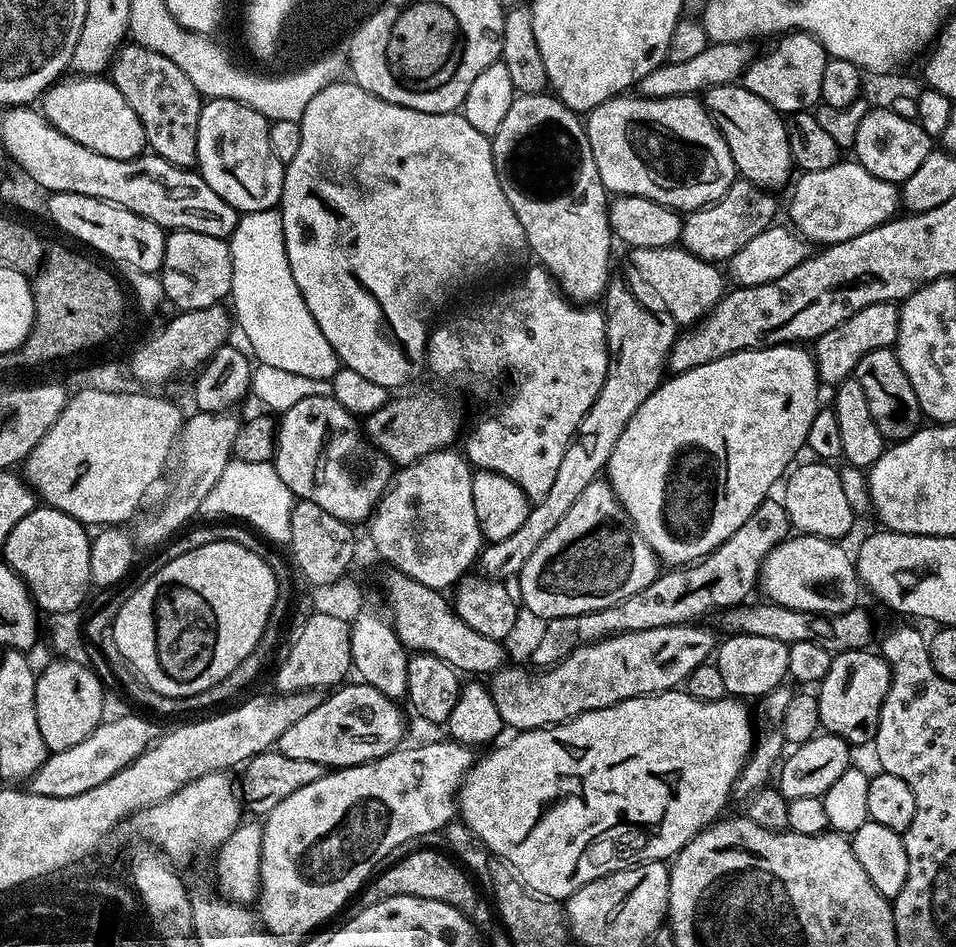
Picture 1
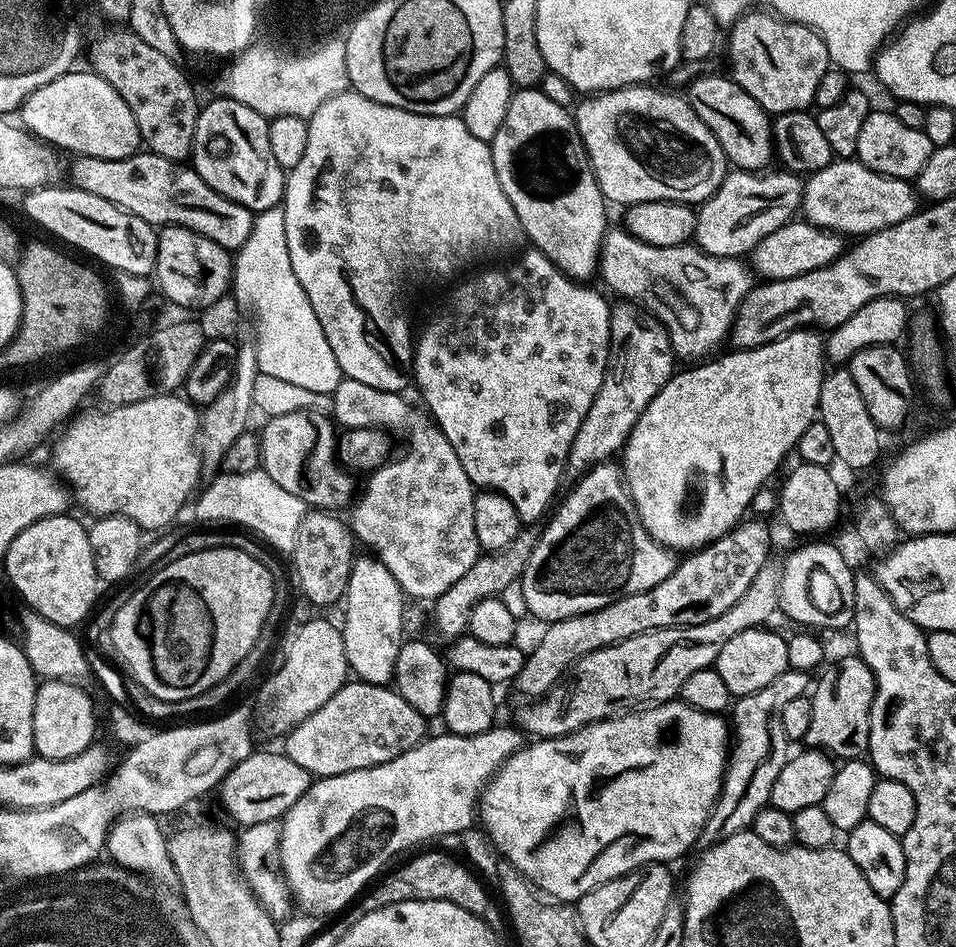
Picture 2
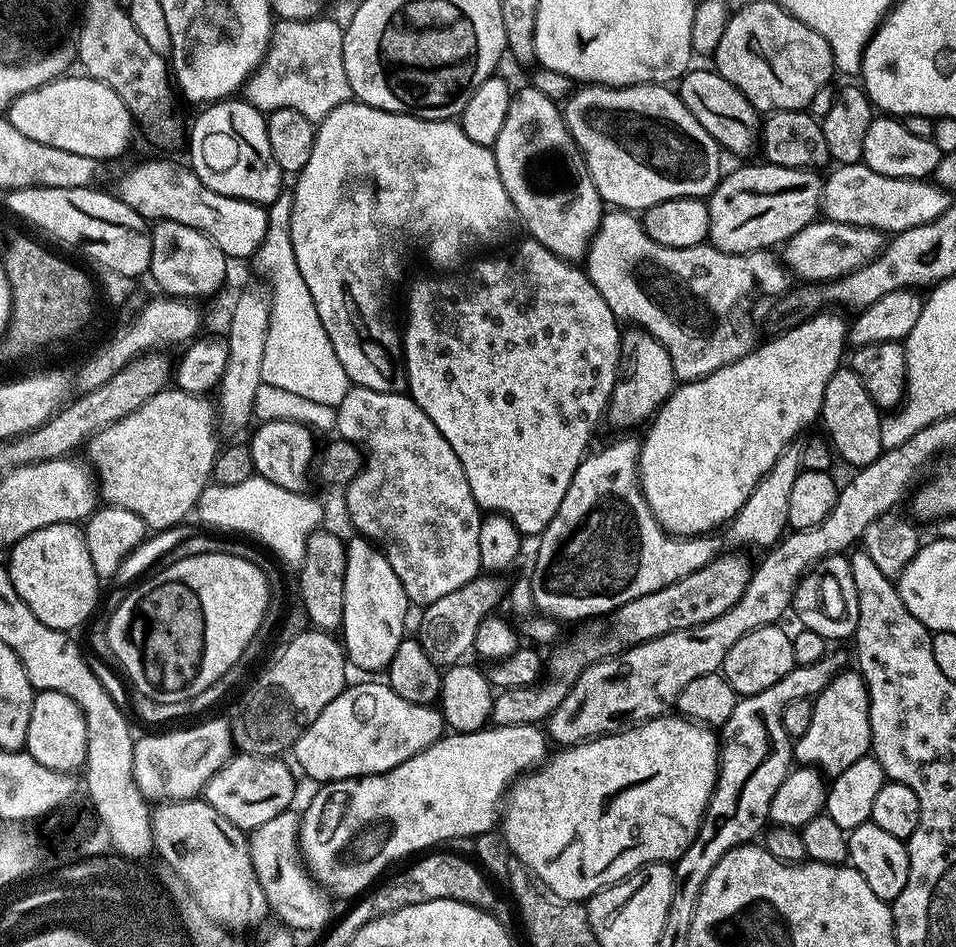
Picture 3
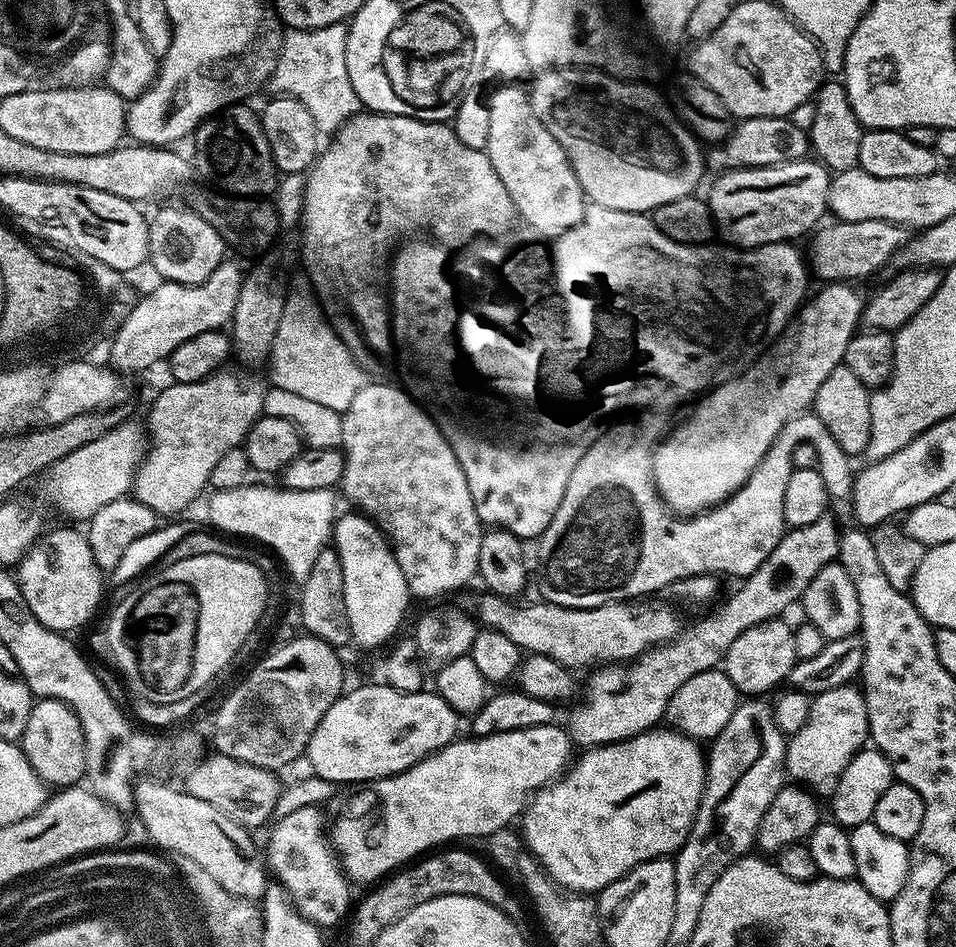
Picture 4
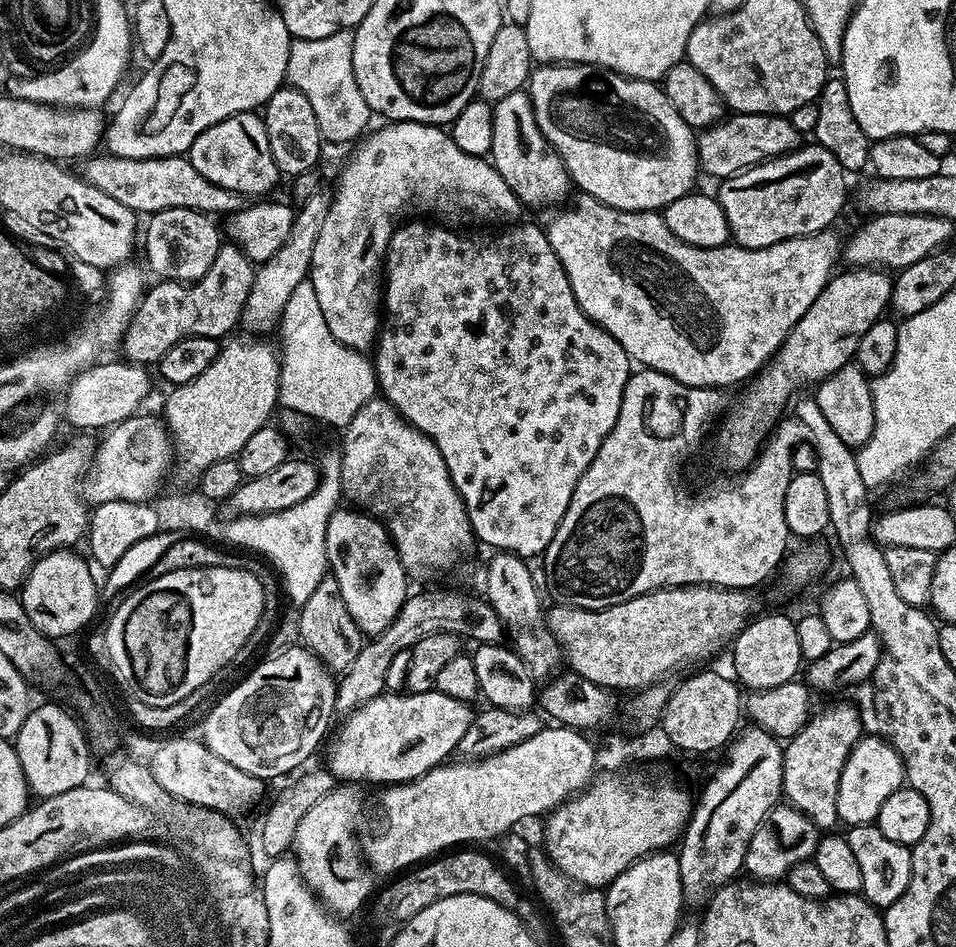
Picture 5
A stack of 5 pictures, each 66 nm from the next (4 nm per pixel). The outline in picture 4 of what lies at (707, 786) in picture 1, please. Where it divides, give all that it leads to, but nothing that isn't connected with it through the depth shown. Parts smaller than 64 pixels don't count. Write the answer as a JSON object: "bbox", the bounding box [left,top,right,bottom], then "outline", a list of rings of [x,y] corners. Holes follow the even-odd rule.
{"bbox":[522,730,708,894],"outline":[[[667,730],[668,732],[660,731],[643,732],[629,740],[619,740],[616,744],[602,744],[599,748],[589,748],[581,751],[575,757],[574,763],[563,775],[553,780],[548,787],[541,788],[539,792],[531,797],[530,803],[527,805],[526,811],[522,816],[522,821],[524,820],[524,828],[522,827],[523,843],[526,845],[527,851],[534,857],[536,863],[561,888],[566,888],[569,892],[577,894],[599,893],[618,878],[625,876],[627,872],[631,872],[639,864],[645,864],[648,860],[671,857],[673,854],[679,852],[681,846],[686,842],[686,838],[692,829],[694,818],[698,814],[698,806],[704,793],[704,781],[708,779],[706,752],[697,741],[691,740],[689,736],[684,736],[681,732],[675,730]]]}

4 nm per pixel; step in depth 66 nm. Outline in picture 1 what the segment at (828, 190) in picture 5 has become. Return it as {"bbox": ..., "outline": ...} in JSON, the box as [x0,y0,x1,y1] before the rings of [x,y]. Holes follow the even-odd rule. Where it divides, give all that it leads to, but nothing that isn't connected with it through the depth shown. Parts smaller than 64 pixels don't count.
{"bbox":[680,178,776,262],"outline":[[[738,178],[729,186],[722,199],[715,200],[713,204],[708,204],[704,208],[689,211],[684,216],[680,244],[690,254],[703,260],[727,262],[731,256],[738,254],[738,250],[742,250],[742,246],[746,246],[746,242],[750,242],[750,238],[762,234],[762,230],[773,227],[775,220],[772,219],[776,216],[776,200],[772,196],[775,195],[771,191],[762,189],[749,180]]]}

